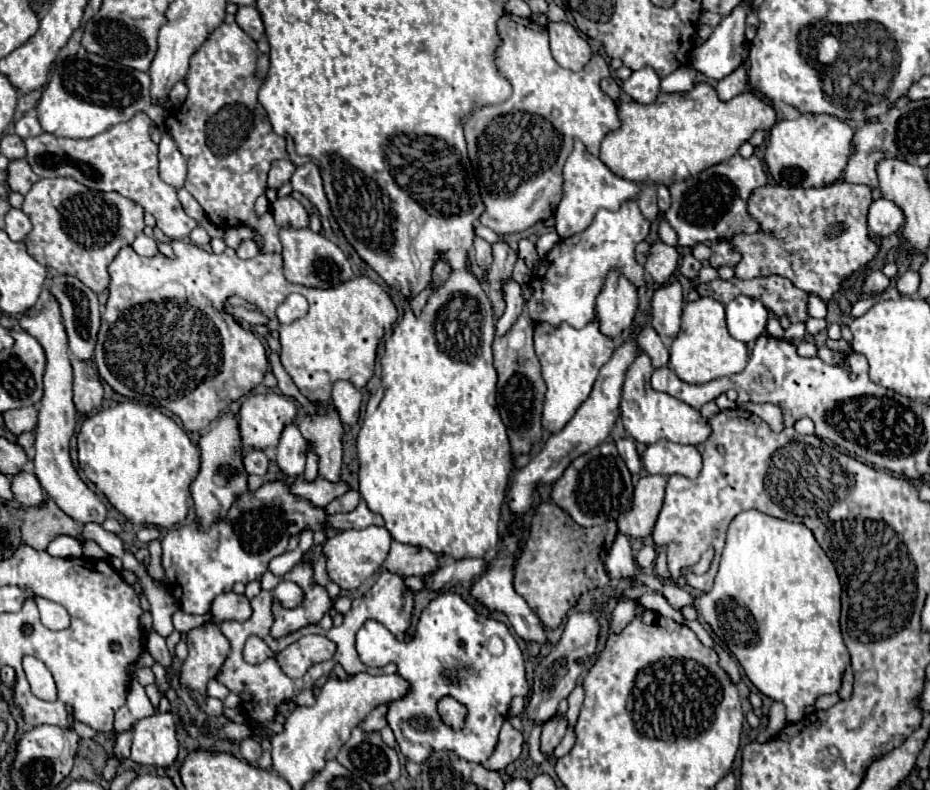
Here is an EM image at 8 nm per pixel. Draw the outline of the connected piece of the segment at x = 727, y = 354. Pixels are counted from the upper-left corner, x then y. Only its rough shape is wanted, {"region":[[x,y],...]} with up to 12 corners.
{"region":[[688,302],[670,368],[688,384],[744,370],[724,306]]}

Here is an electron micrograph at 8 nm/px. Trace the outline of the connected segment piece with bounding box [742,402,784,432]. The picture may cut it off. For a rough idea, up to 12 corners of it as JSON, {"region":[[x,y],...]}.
{"region":[[746,402],[746,412],[760,416],[774,432],[784,430],[784,418],[774,404]]}

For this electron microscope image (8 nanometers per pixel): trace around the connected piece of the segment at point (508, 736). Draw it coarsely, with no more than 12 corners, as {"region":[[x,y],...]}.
{"region":[[506,720],[492,758],[482,766],[504,770],[520,756],[522,732]]}

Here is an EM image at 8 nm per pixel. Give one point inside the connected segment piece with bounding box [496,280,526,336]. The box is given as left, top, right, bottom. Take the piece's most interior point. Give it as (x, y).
(515, 303)

